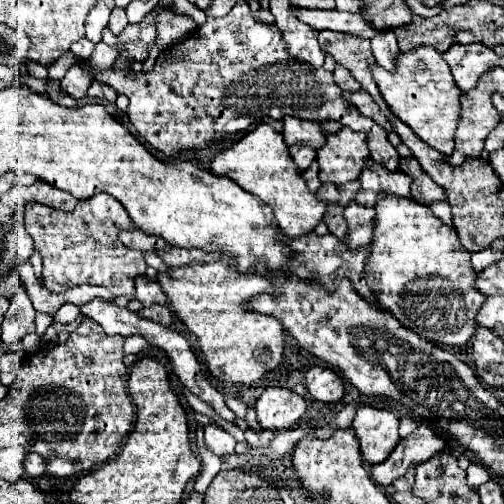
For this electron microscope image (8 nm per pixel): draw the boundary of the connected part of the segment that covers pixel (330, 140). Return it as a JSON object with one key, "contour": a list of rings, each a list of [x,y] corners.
{"contour":[[[343,128],[339,134],[327,134],[327,144],[317,150],[317,162],[321,166],[319,180],[337,186],[357,180],[367,160],[369,148],[363,132]]]}

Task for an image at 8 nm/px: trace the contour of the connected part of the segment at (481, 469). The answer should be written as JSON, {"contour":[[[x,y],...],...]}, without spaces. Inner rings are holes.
{"contour":[[[471,463],[466,472],[467,483],[472,487],[479,487],[491,479],[490,471],[481,464]]]}

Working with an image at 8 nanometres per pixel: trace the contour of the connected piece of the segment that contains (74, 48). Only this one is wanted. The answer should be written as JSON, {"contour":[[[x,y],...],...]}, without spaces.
{"contour":[[[79,40],[79,42],[73,42],[71,44],[71,52],[75,54],[75,56],[83,56],[83,58],[89,58],[91,54],[93,54],[93,50],[95,50],[95,44],[93,42],[89,42],[89,40]]]}

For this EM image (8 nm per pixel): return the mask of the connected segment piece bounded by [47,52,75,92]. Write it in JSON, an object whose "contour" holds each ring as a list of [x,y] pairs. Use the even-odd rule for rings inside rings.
{"contour":[[[69,52],[69,54],[65,54],[59,62],[55,62],[55,64],[49,66],[49,84],[47,84],[47,92],[61,92],[59,80],[61,80],[61,78],[65,76],[65,72],[75,64],[73,60],[75,60],[75,56]]]}

